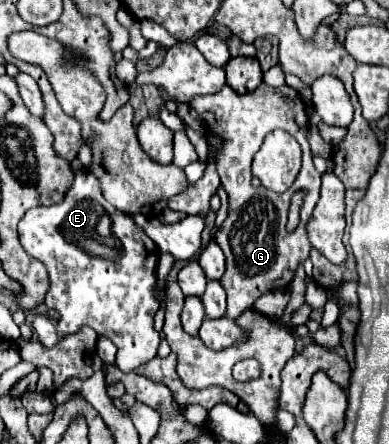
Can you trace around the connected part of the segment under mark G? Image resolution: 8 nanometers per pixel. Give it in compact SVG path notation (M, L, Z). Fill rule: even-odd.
M260 84L254 92L248 94L236 94L230 86L224 86L216 94L194 96L194 100L190 100L190 106L206 122L208 134L218 134L224 140L216 166L218 166L222 186L228 192L230 204L228 204L228 216L220 226L220 230L216 232L216 244L222 248L226 256L226 272L220 280L228 294L226 316L230 320L236 320L242 312L252 310L254 302L262 294L280 286L288 286L294 278L298 264L308 260L310 242L306 238L306 224L298 224L294 232L288 232L286 228L292 196L304 190L306 198L302 208L306 208L308 204L312 212L320 194L320 174L312 164L312 152L306 138L308 112L302 96L294 88L290 86L272 88L268 84ZM276 128L292 134L302 146L302 168L292 188L286 190L284 194L276 194L262 188L254 190L250 184L252 158L262 146L266 134Z

